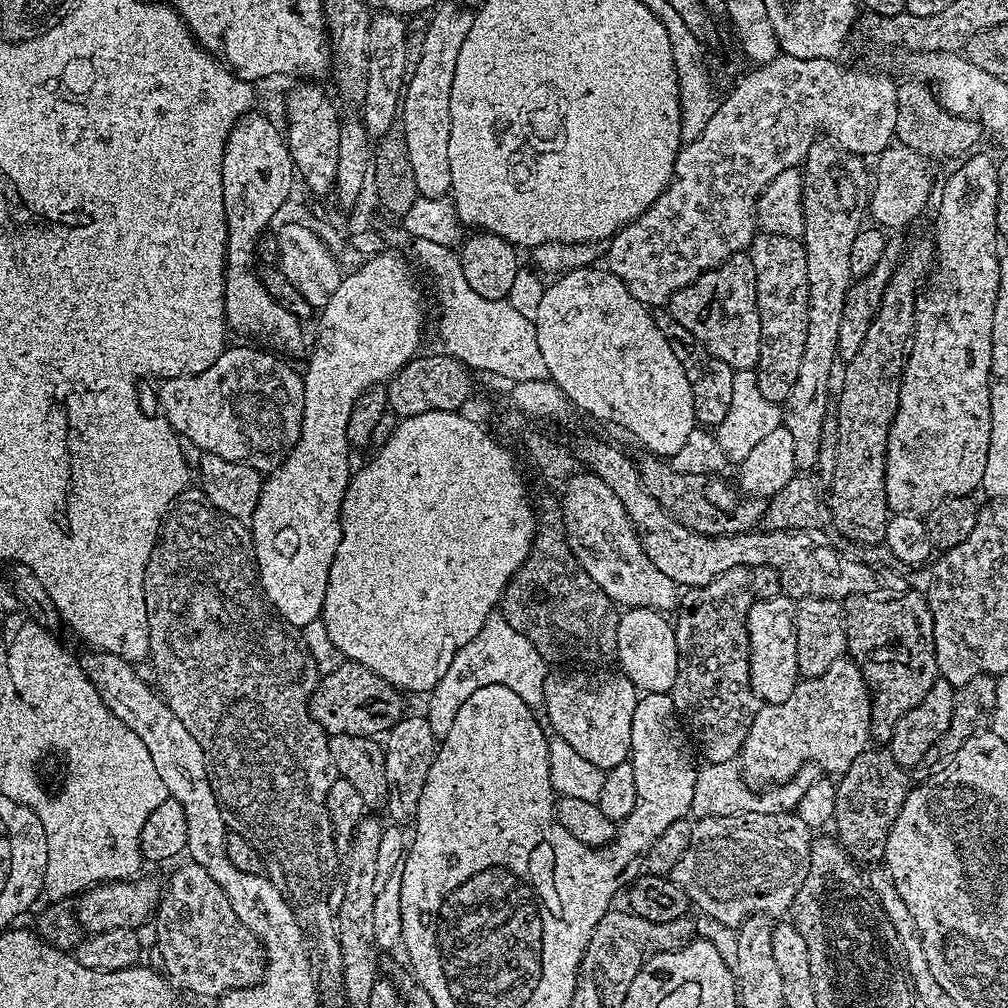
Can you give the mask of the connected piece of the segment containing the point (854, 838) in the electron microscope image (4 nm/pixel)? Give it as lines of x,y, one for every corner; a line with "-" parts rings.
869,746
865,748
854,762
850,762
850,770
846,770
838,780
836,787
835,817
834,827
835,835
844,846
844,851
851,854
857,861
876,860
879,861
884,854
884,843
888,837
890,826
894,818
898,818
898,810
902,810
902,802
908,797
910,781
909,773
898,762
894,762
891,752
887,747

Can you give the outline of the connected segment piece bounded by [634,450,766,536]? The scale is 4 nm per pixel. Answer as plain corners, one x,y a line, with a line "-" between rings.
647,450
641,453
640,457
635,457
634,463
642,486
682,526
703,536
733,536
739,532
751,532
763,521
765,501
755,496
743,496
735,483
727,484
723,480
723,475
680,472
667,459
653,456

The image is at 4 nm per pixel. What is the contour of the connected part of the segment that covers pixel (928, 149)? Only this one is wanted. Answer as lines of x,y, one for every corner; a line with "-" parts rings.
920,78
898,85
898,122
895,123
895,139
905,148
910,148
925,158
932,156
956,156
969,153
984,136
979,120
950,115
934,101
931,87

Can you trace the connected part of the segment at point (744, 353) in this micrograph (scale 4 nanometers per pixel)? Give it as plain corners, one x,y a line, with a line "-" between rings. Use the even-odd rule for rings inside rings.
731,256
714,270
702,274
668,299
668,312
681,326
686,326
697,345
706,347
707,355
722,358
734,370
755,369
762,346
762,322
756,309
756,279
752,257

